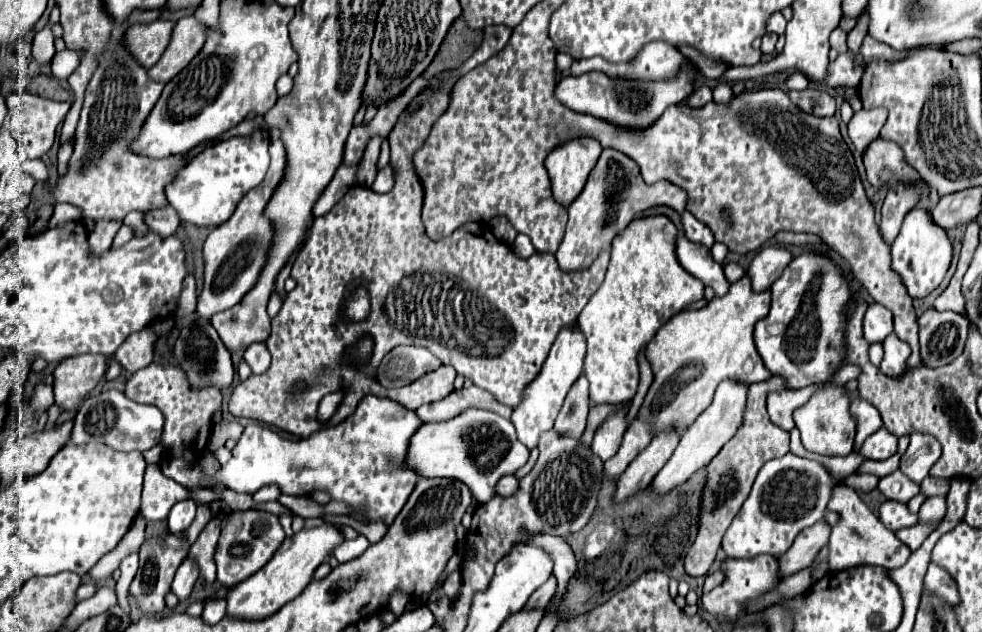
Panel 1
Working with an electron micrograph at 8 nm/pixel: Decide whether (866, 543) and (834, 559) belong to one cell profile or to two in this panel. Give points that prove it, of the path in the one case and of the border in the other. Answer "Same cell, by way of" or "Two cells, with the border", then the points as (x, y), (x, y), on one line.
Same cell, by way of (838, 560)

